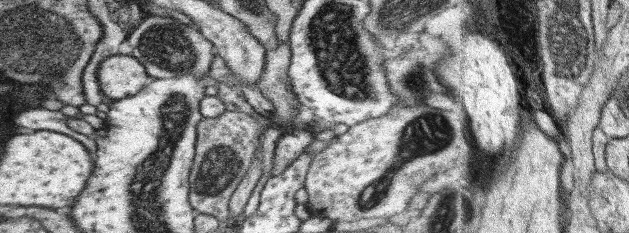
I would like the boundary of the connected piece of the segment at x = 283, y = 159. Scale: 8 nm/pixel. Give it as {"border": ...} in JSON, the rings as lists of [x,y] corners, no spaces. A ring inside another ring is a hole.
{"border":[[[302,130],[290,131],[280,137],[275,147],[274,168],[270,176],[283,174],[313,140],[314,135]]]}

